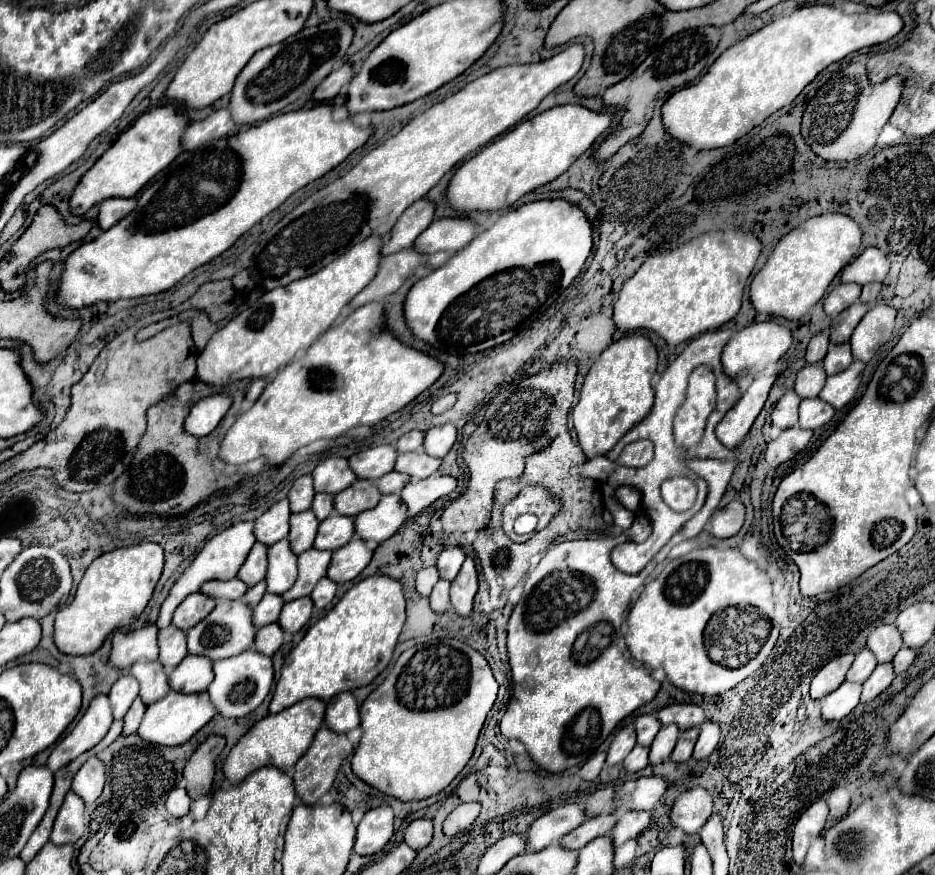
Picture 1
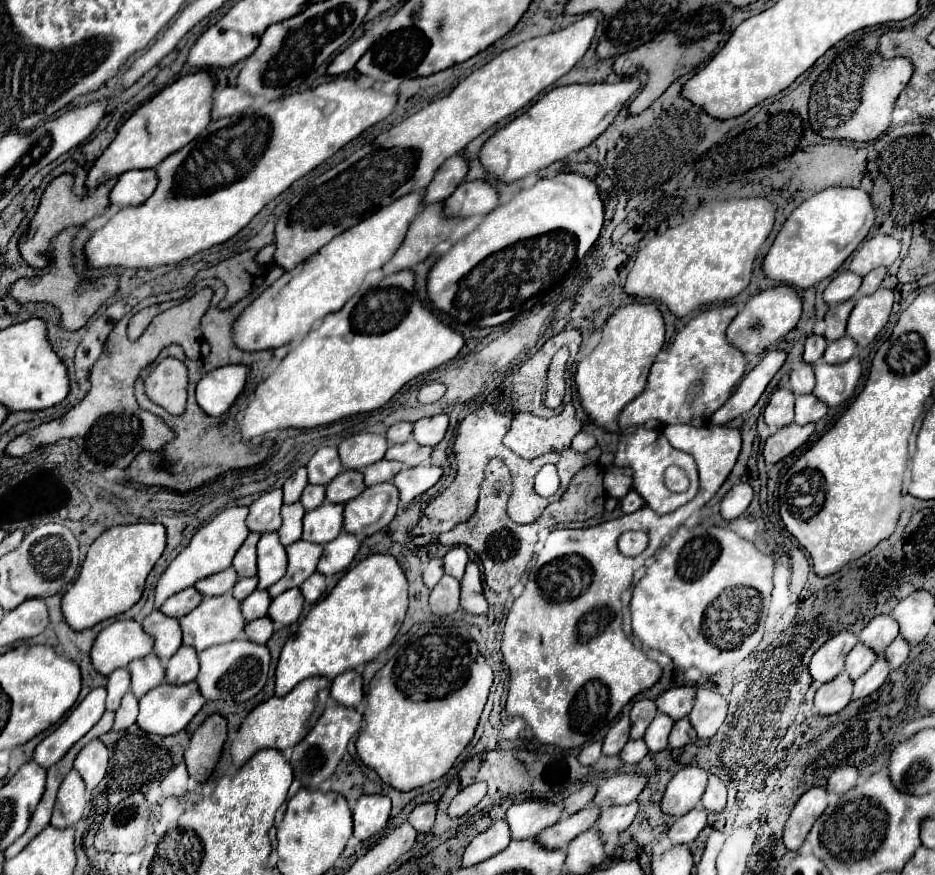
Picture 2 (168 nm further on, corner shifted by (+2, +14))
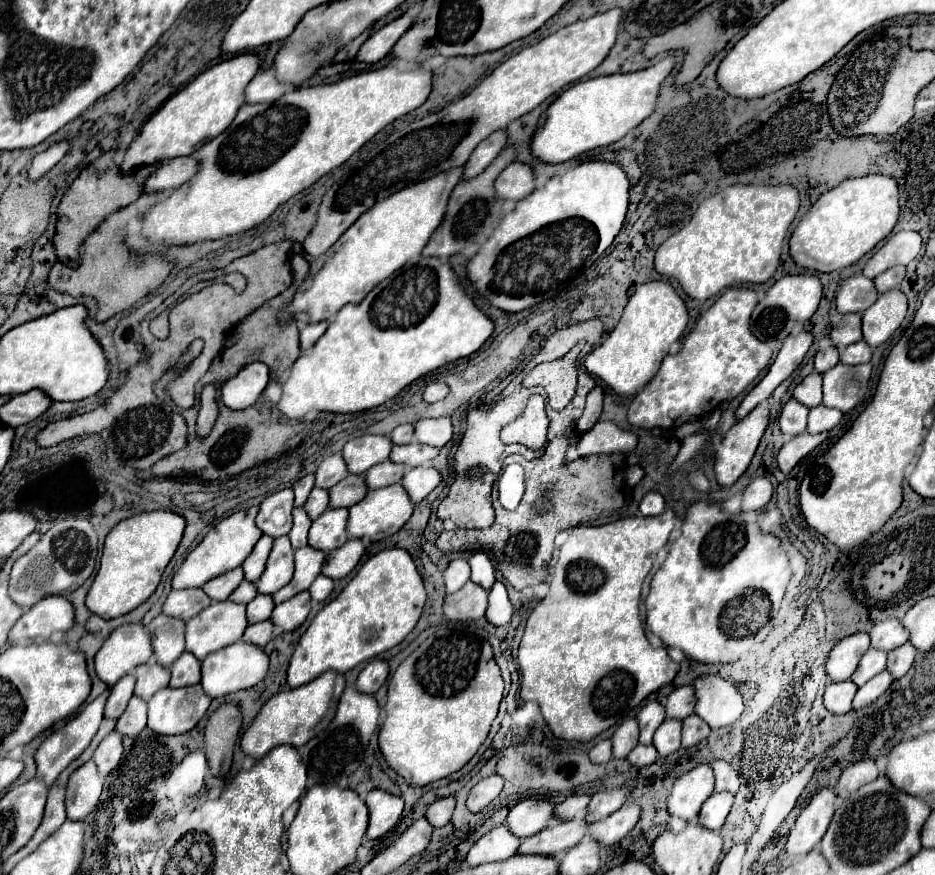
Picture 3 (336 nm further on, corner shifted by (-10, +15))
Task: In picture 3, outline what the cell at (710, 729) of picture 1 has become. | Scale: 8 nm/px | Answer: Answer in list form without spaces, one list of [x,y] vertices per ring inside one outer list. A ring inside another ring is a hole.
[[[708,674],[708,676],[700,676],[694,680],[694,692],[696,692],[696,714],[706,720],[706,724],[710,724],[710,728],[722,728],[722,726],[728,726],[732,724],[744,710],[744,704],[742,704],[742,696],[740,692],[730,684],[726,682],[724,678],[720,676],[714,676],[714,674]]]

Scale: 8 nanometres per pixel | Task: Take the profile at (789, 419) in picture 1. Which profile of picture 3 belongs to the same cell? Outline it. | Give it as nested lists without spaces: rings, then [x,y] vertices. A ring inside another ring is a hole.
[[[794,398],[788,400],[788,404],[782,408],[780,418],[778,418],[778,426],[782,430],[782,434],[786,436],[798,436],[806,430],[806,418],[808,418],[808,408],[798,404]]]

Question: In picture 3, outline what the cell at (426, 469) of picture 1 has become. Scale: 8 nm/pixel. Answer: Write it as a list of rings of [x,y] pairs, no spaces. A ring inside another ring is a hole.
[[[410,442],[410,444],[404,444],[404,446],[394,446],[392,452],[390,452],[390,460],[404,464],[408,468],[414,468],[414,466],[428,464],[438,452],[440,452],[438,448],[424,446],[424,444],[418,444],[418,442]]]

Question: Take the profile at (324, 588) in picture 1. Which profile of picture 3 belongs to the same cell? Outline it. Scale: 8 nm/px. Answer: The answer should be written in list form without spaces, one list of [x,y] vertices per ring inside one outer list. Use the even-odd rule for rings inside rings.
[[[320,574],[320,576],[312,582],[312,586],[310,586],[310,590],[308,590],[308,592],[310,592],[312,600],[322,602],[322,600],[326,600],[326,598],[330,596],[330,592],[332,592],[332,580]]]

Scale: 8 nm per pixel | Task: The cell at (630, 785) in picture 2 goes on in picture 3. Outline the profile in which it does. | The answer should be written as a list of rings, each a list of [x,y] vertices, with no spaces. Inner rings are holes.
[[[614,788],[614,790],[606,790],[606,792],[596,792],[596,794],[592,794],[592,800],[586,806],[586,812],[582,814],[582,818],[586,820],[586,824],[604,820],[612,812],[616,812],[626,800],[628,800],[628,790],[626,788]]]

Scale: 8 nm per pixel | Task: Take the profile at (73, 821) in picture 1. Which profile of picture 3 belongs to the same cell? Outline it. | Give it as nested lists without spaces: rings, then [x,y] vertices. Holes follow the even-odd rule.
[[[92,760],[72,772],[66,786],[66,812],[70,820],[84,820],[98,804],[102,792],[102,776]]]

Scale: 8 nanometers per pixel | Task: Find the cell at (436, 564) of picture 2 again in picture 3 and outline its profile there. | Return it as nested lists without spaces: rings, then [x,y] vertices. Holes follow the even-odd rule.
[[[458,558],[454,562],[450,562],[450,566],[444,572],[444,584],[446,584],[446,592],[458,592],[466,582],[470,580],[470,566],[466,560]]]

